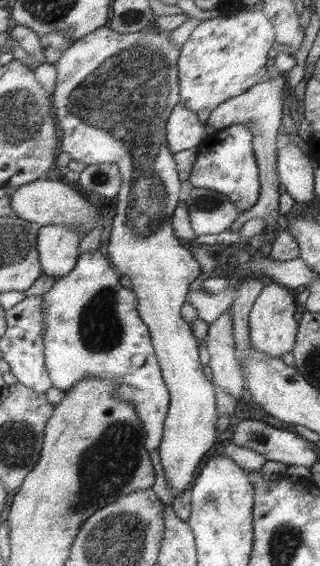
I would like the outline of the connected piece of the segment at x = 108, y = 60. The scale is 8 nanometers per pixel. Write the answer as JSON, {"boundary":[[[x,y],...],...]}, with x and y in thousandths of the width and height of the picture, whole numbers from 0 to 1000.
{"boundary":[[[334,44],[300,51],[275,62],[250,65],[228,80],[191,99],[191,108],[172,111],[181,122],[178,155],[169,163],[169,175],[175,182],[175,198],[181,200],[188,237],[200,249],[194,249],[194,269],[216,270],[225,283],[256,284],[269,292],[294,288],[356,288],[372,293],[378,313],[384,313],[384,325],[378,336],[366,341],[369,357],[359,364],[359,383],[353,385],[353,398],[347,419],[341,422],[341,458],[350,458],[353,468],[381,482],[409,493],[409,512],[428,519],[431,539],[428,548],[438,549],[441,562],[450,564],[453,574],[475,585],[481,617],[488,629],[500,638],[513,673],[525,678],[525,687],[534,691],[534,714],[525,723],[525,737],[513,756],[513,776],[497,793],[497,807],[503,807],[503,820],[509,820],[509,832],[522,841],[538,869],[553,875],[578,867],[591,846],[603,846],[634,804],[666,790],[666,783],[678,779],[678,708],[672,708],[672,684],[666,677],[641,666],[634,659],[634,645],[622,638],[622,613],[616,602],[597,588],[591,571],[572,567],[566,560],[566,542],[578,535],[578,521],[591,514],[591,504],[628,486],[628,472],[622,463],[606,458],[597,443],[578,440],[563,429],[563,422],[550,417],[544,399],[538,398],[541,380],[559,367],[563,355],[572,348],[575,325],[563,318],[563,302],[553,299],[556,288],[544,279],[544,272],[528,260],[525,249],[525,212],[544,196],[544,191],[566,177],[563,134],[559,134],[559,104],[563,85],[550,83],[531,71],[528,57],[503,57],[475,48],[450,51],[441,57],[422,58],[366,58],[341,49]]]}

